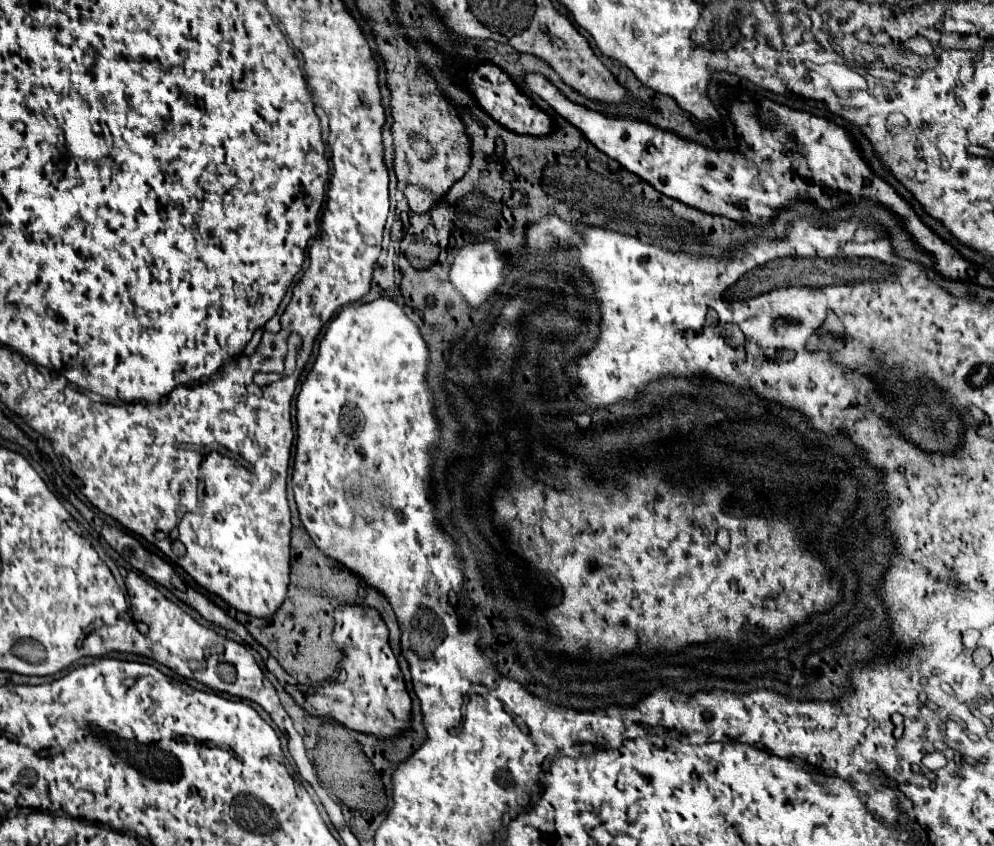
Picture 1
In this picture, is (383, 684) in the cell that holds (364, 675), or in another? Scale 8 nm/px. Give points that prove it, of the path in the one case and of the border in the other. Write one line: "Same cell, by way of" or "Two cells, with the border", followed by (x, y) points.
Same cell, by way of (385, 676)

